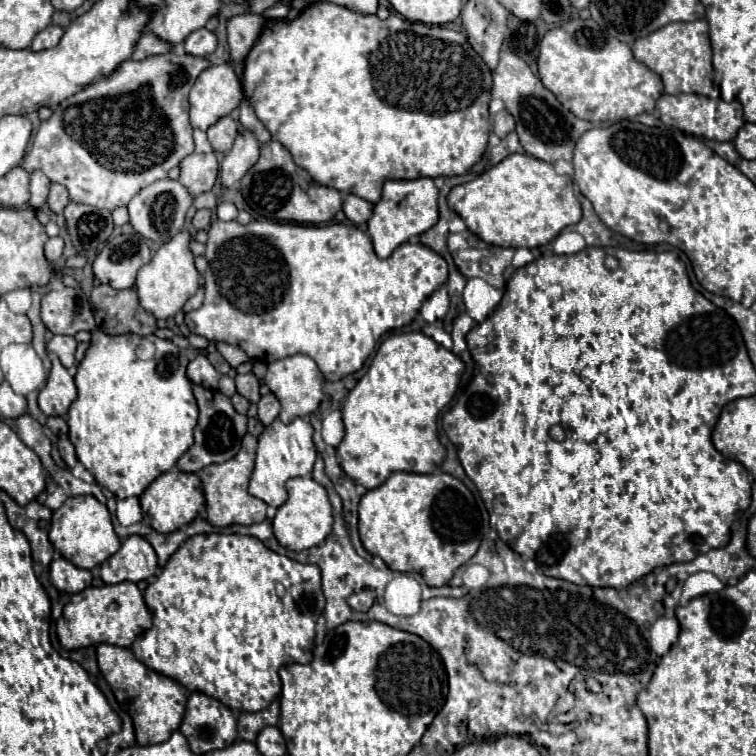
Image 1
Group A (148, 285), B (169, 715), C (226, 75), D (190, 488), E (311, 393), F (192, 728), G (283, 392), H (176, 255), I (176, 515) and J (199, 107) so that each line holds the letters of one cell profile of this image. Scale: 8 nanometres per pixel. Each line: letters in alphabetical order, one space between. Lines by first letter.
A H
B
C J
D I
E G
F

